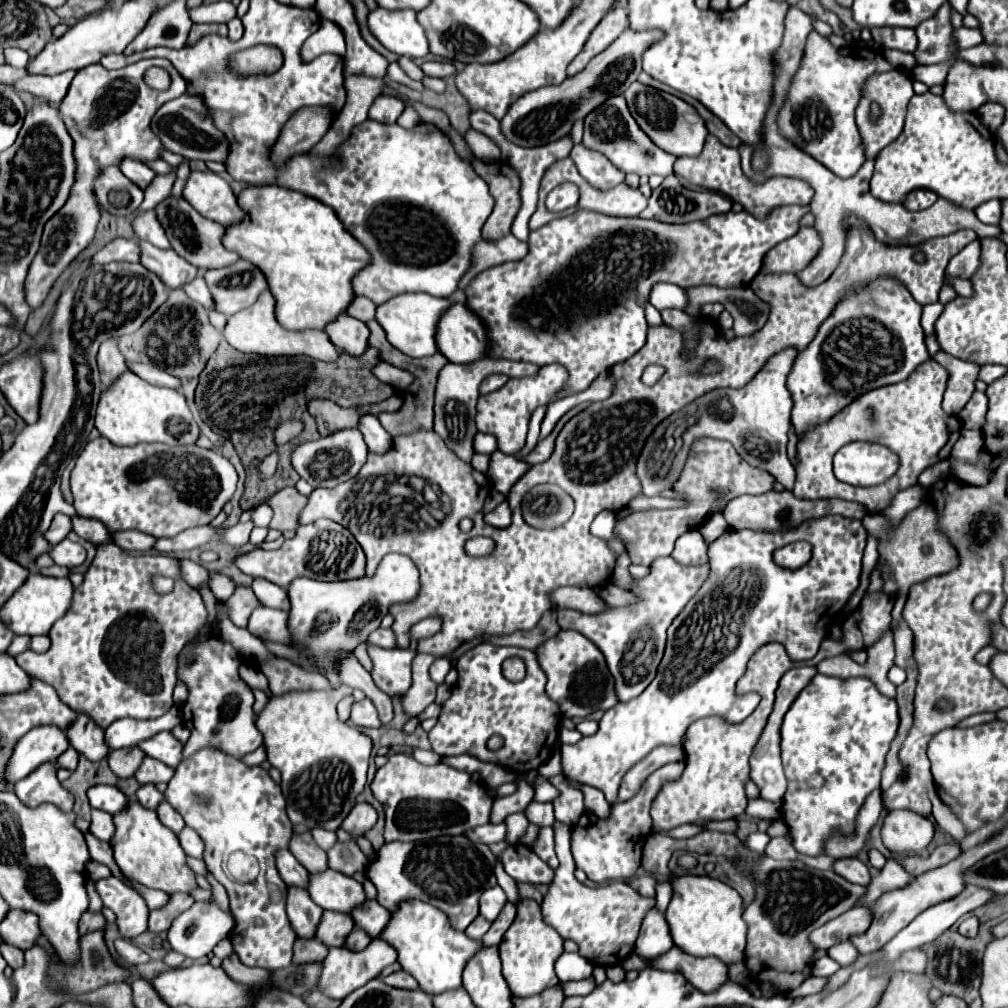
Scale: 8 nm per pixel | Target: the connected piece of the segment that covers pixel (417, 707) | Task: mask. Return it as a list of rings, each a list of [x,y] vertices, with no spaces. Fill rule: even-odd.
[[[418,653],[412,663],[412,687],[404,695],[404,711],[408,715],[420,715],[436,699],[436,685],[430,683],[428,667],[438,659],[438,655]]]

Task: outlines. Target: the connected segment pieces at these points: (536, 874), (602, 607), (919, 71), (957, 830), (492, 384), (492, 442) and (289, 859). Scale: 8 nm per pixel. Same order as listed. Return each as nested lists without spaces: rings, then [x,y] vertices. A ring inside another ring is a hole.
[[[508,845],[502,855],[500,861],[504,865],[504,871],[514,877],[518,883],[526,881],[526,883],[552,883],[554,879],[554,869],[544,863],[532,849],[518,847],[518,845]]]
[[[560,587],[552,593],[552,603],[558,609],[576,609],[588,615],[598,615],[608,609],[604,599],[592,591],[592,589],[580,589],[580,587]]]
[[[938,63],[938,65],[918,65],[912,69],[912,77],[916,81],[922,81],[924,85],[932,87],[932,85],[944,85],[948,73],[948,65],[946,63]]]
[[[932,785],[928,787],[928,797],[930,797],[930,801],[932,801],[932,811],[934,811],[936,823],[938,823],[954,841],[962,841],[962,839],[964,839],[964,825],[956,819],[956,815],[952,815],[952,811],[946,809],[946,805],[944,805],[942,799],[938,797],[936,789],[932,789]]]
[[[492,374],[488,376],[480,385],[480,394],[487,395],[500,389],[503,385],[506,385],[509,377],[503,374]]]
[[[478,433],[476,439],[474,439],[474,447],[476,447],[476,453],[494,453],[498,451],[498,439],[494,439],[494,435],[490,433]]]
[[[282,851],[278,857],[276,857],[276,867],[284,879],[286,885],[290,887],[300,887],[300,889],[308,889],[308,879],[310,879],[310,873],[294,859],[292,853],[288,851]]]

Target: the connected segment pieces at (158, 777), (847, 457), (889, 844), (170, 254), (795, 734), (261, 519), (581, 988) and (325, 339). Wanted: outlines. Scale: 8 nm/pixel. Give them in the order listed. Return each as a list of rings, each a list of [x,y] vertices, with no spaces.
[[[146,757],[144,759],[144,765],[140,765],[140,769],[136,771],[136,779],[140,785],[146,785],[146,783],[168,783],[174,775],[174,769],[160,763],[158,759],[152,759],[152,757]]]
[[[848,443],[834,457],[834,475],[854,487],[874,487],[896,475],[900,457],[876,443]]]
[[[910,811],[886,815],[882,825],[882,841],[888,851],[898,855],[922,855],[934,837],[934,825]]]
[[[140,241],[140,249],[142,249],[140,263],[144,267],[148,267],[152,273],[156,273],[170,289],[184,287],[186,283],[194,281],[200,273],[198,267],[194,267],[192,263],[188,263],[186,259],[176,255],[174,249],[164,251],[164,249],[158,249],[144,241]]]
[[[818,673],[810,685],[800,691],[782,723],[782,763],[788,779],[788,791],[780,807],[780,815],[786,821],[792,837],[792,845],[800,855],[824,855],[826,841],[832,839],[832,833],[840,833],[844,837],[854,833],[860,807],[864,805],[866,797],[880,787],[880,777],[886,767],[886,753],[896,737],[898,723],[896,701],[884,697],[866,677],[838,679]]]
[[[260,505],[254,515],[252,515],[252,521],[256,523],[256,527],[268,527],[268,523],[272,521],[272,509],[268,505]]]
[[[594,977],[580,979],[580,981],[566,981],[566,983],[562,983],[562,991],[564,991],[566,997],[570,997],[570,995],[586,995],[588,991],[592,991],[592,987],[596,987]]]
[[[264,291],[260,299],[250,307],[244,309],[228,319],[228,325],[224,327],[226,341],[236,347],[240,353],[256,353],[256,355],[306,355],[318,361],[336,361],[340,357],[340,349],[330,341],[330,337],[324,331],[288,331],[284,329],[274,315],[276,299],[270,291]]]

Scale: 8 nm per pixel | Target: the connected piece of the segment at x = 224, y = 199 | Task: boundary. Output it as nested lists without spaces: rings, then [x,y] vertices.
[[[190,173],[184,187],[184,199],[206,219],[224,227],[244,221],[244,211],[236,201],[230,185],[216,173]]]

